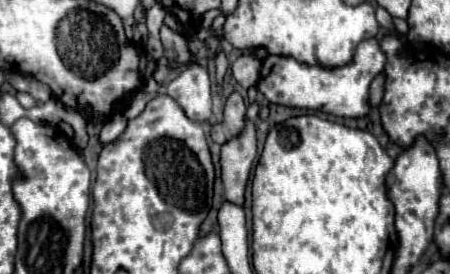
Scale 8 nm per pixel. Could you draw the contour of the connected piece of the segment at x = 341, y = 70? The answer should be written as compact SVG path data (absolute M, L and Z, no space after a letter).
M376 39L362 41L354 51L352 61L342 67L322 67L322 65L312 67L296 61L294 57L268 55L266 59L262 59L258 91L270 103L300 107L300 109L318 109L328 115L356 119L356 117L364 117L370 111L368 87L372 79L382 71L384 63L386 63L386 57L380 51L380 45Z

